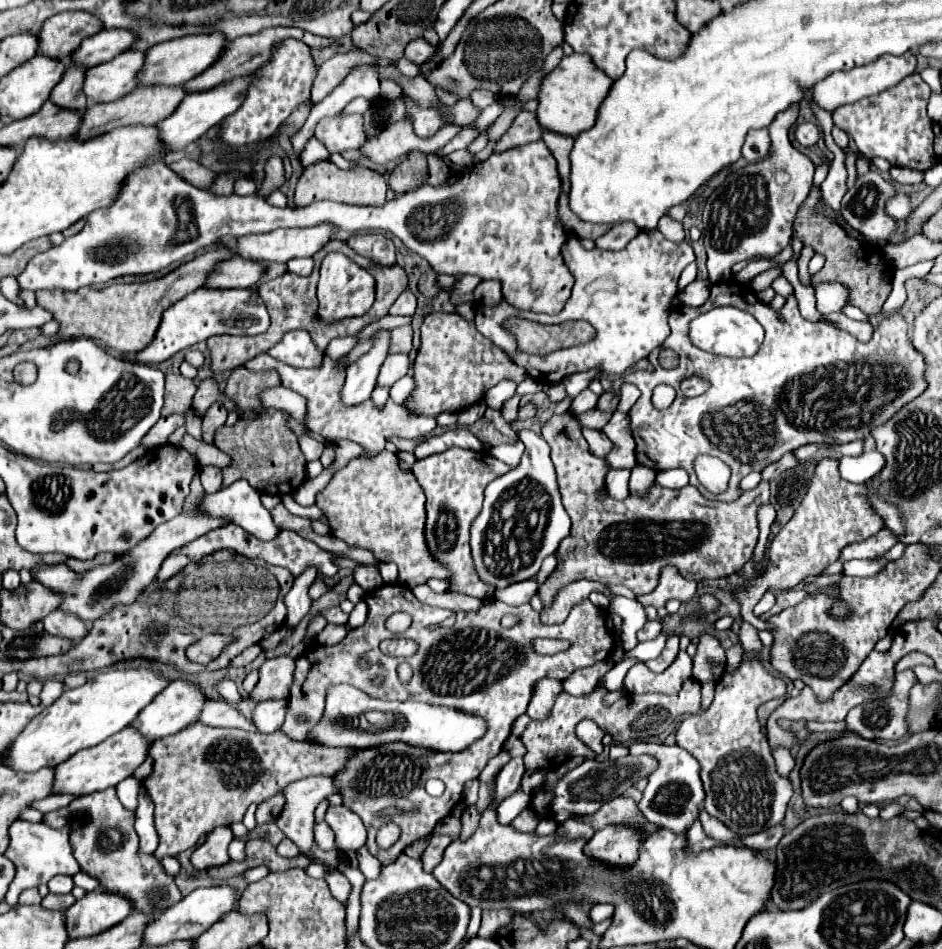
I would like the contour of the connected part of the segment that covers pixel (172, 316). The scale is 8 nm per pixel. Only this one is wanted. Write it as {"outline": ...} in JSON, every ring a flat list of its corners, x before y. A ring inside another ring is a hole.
{"outline":[[198,288,164,310,162,322,156,330,154,340,136,354,124,354,126,362,136,364,158,364,172,358,176,352,192,348,198,342,208,340,216,334,262,334,270,326,270,318,264,302,256,290,212,290]]}

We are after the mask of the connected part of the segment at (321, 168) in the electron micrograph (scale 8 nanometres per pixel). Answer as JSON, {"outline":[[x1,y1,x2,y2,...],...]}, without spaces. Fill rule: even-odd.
{"outline":[[324,160,310,168,304,168,304,172,296,184,294,204,306,206,306,204,312,204,314,200,334,200,334,202,342,202,342,204,382,206,382,204,386,204,386,190,388,190,388,184,386,184,384,176,376,170,370,170,370,168,342,170,332,160]]}

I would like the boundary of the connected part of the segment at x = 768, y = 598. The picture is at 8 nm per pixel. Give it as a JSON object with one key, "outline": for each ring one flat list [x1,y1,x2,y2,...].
{"outline":[[771,591,764,594,760,602,754,607,754,614,759,617,760,615,769,611,774,606,776,598]]}

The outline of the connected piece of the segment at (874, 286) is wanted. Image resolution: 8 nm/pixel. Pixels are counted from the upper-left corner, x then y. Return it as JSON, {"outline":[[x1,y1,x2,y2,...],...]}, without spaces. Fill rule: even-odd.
{"outline":[[812,184,812,190,806,196,806,200,802,202,802,206,794,218,794,228,792,228,794,240,802,240,802,244,811,245,814,252,820,252,826,258,824,268,812,276,812,284,824,282,824,280,838,280,850,288,852,306,860,308,868,316,878,314,892,290,890,280,886,280,886,276,890,276,892,268,884,260,880,248,870,248,870,244,850,238,846,234,846,230,840,228,832,218,818,214,818,204,820,204,820,188,816,184]]}

